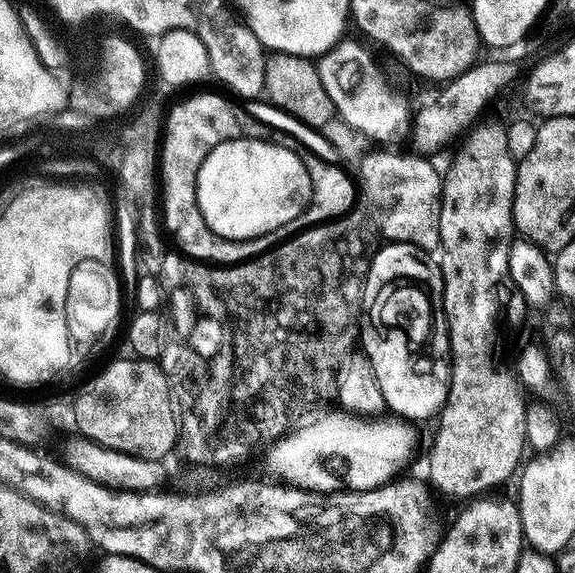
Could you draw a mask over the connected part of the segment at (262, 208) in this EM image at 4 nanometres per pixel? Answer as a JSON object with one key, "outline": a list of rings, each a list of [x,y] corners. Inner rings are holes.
{"outline":[[[239,136],[219,143],[197,169],[197,206],[215,235],[246,241],[291,223],[313,198],[311,175],[297,149]]]}

